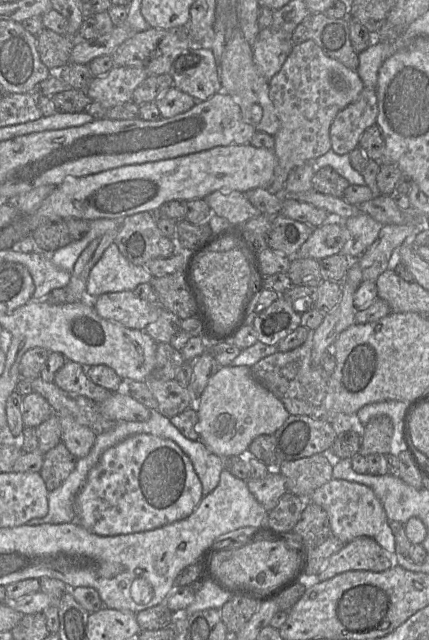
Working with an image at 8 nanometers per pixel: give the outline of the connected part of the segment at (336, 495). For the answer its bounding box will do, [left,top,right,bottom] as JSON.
[306,479,395,562]

